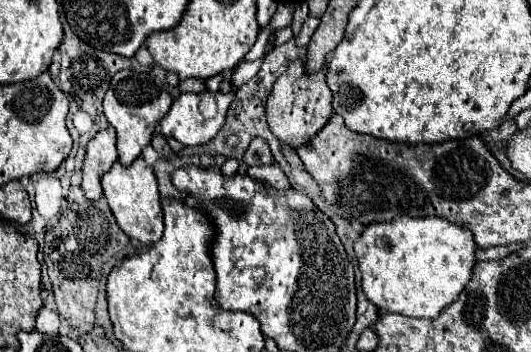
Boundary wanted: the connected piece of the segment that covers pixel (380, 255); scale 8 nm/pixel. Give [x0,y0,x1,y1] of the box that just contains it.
[354,217,476,317]

